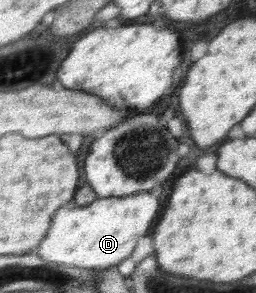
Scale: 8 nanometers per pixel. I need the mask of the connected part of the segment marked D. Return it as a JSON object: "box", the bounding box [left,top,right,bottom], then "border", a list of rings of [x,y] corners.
{"box":[35,192,159,269],"border":[[[153,192],[97,197],[89,206],[59,210],[59,214],[55,214],[55,226],[51,224],[35,253],[49,262],[82,269],[107,269],[119,265],[133,254],[137,241],[148,235],[157,212],[159,198]]]}

